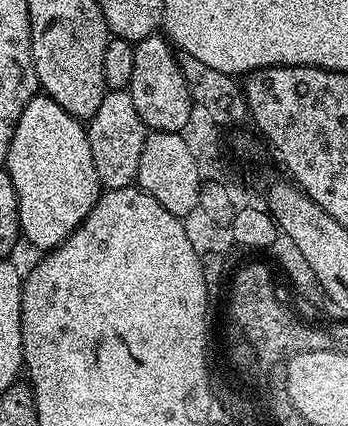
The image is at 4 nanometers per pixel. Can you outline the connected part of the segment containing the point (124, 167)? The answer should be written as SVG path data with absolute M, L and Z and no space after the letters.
M113 89L104 92L101 107L86 126L89 151L92 152L93 167L97 169L97 179L104 190L129 189L136 184L137 167L141 163L141 147L149 132L127 89Z

